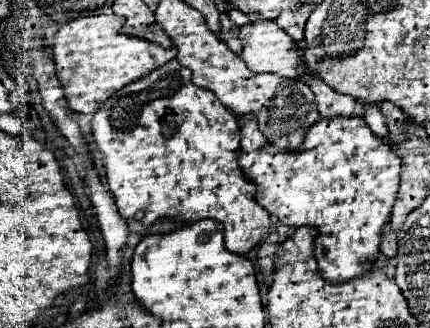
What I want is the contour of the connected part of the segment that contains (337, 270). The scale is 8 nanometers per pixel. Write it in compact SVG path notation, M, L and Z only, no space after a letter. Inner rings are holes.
M253 113L239 115L239 165L247 179L257 183L257 203L277 217L283 225L301 227L311 225L319 229L317 235L317 263L323 279L327 281L349 281L371 267L371 261L379 253L379 235L383 223L389 219L395 193L399 189L401 159L391 151L391 147L377 137L363 117L331 117L313 123L303 137L297 151L279 151L273 147L263 133L259 133L257 119Z

